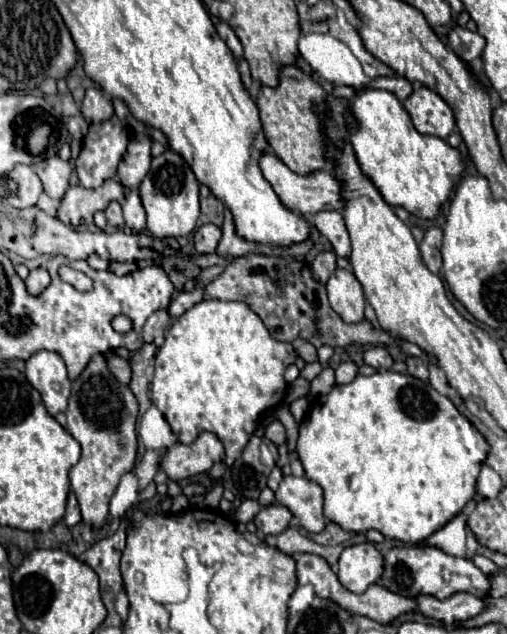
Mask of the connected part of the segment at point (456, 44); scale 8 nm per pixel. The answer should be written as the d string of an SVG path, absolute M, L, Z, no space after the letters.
M461 26L453 28L453 30L449 32L447 40L449 40L451 50L453 50L461 60L465 60L465 62L471 62L471 60L475 60L477 56L481 56L481 52L483 52L483 48L485 48L485 38L483 38L481 34L469 32L467 28L461 28Z

